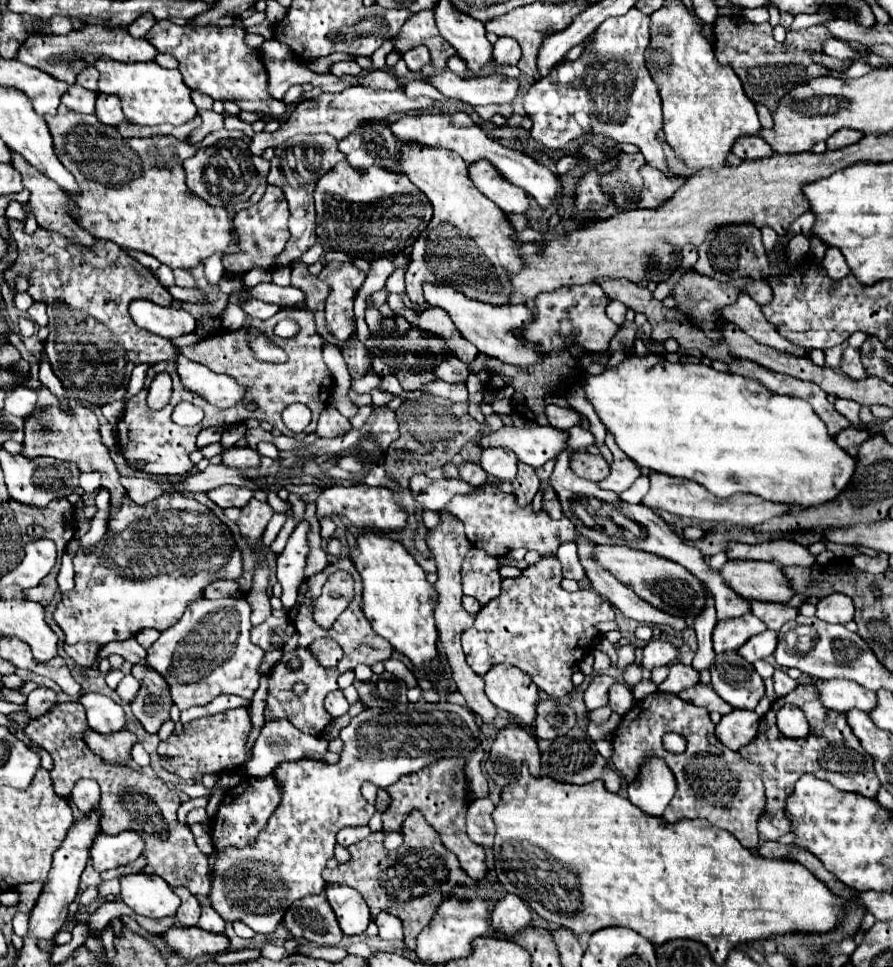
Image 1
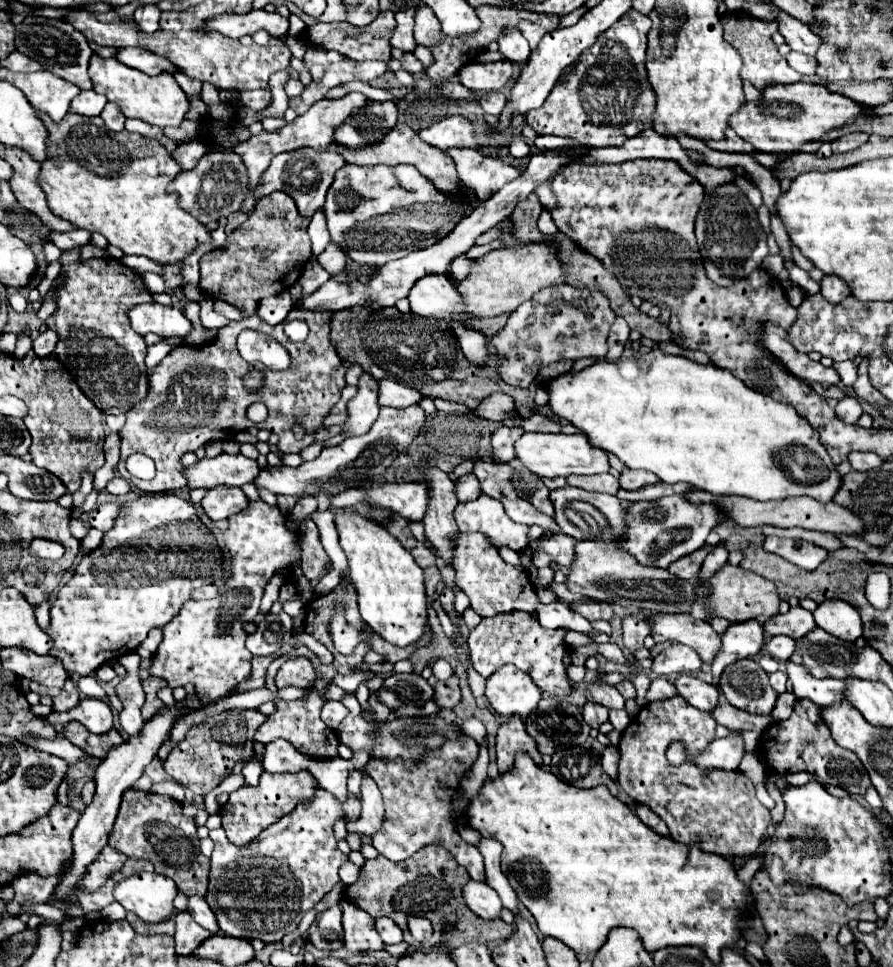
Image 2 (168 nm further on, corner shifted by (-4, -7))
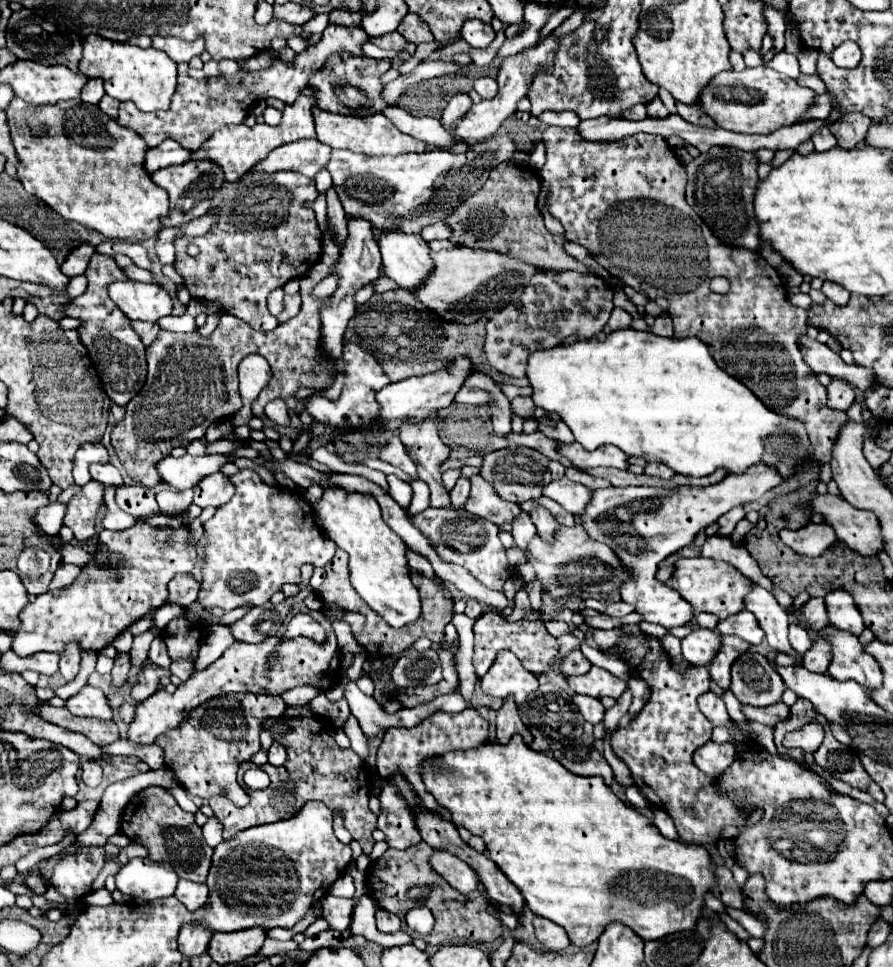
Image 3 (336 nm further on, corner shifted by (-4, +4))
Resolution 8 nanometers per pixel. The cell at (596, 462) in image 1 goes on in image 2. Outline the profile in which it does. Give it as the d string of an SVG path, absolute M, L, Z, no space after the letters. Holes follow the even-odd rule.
M594 474L594 476L568 476L566 482L570 486L578 486L582 490L590 492L604 492L604 494L616 494L620 484L612 474Z

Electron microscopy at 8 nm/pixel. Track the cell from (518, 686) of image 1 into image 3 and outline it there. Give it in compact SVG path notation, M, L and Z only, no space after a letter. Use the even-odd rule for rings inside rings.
M500 651L494 665L480 679L482 691L492 697L514 697L520 705L534 689L538 689L538 679L534 673L526 671L518 657L510 651Z

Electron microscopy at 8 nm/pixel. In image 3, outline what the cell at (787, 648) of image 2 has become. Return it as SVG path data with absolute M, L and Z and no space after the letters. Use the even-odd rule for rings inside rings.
M790 623L788 631L790 631L790 643L792 643L792 647L798 653L806 653L806 649L810 649L810 635L804 629L800 629L798 625L794 625L794 623Z

